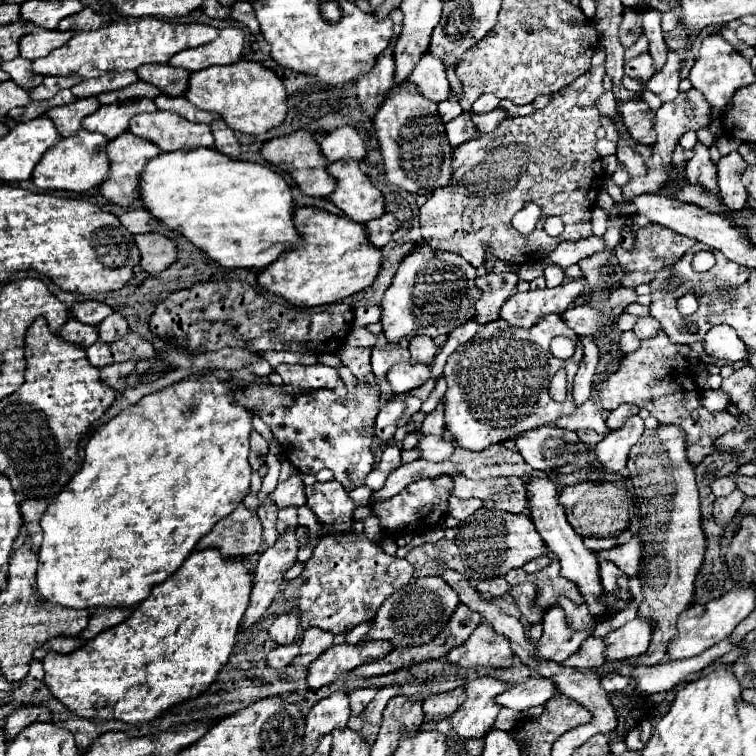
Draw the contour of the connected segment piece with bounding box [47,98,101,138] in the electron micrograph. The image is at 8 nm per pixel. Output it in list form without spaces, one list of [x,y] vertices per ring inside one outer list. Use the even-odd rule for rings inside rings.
[[[83,98],[83,100],[75,100],[69,106],[57,106],[51,108],[47,112],[47,116],[53,120],[57,132],[67,138],[73,136],[79,128],[81,128],[81,120],[89,114],[93,114],[99,108],[99,100],[97,98]]]

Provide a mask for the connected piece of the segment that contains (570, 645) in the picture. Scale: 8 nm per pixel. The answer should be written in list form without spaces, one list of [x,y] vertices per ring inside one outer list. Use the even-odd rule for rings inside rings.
[[[553,608],[553,612],[547,612],[543,618],[543,636],[535,644],[535,658],[563,662],[577,652],[581,642],[591,634],[593,632],[573,632],[565,622],[565,612]]]

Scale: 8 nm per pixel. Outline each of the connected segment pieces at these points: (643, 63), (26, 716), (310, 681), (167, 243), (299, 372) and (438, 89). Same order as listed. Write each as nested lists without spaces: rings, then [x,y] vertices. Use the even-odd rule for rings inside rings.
[[[645,52],[645,54],[639,54],[635,58],[631,58],[629,62],[625,62],[625,74],[629,78],[635,78],[639,80],[641,84],[647,84],[649,78],[655,74],[655,68],[653,68],[653,58]]]
[[[23,706],[23,708],[17,708],[5,720],[5,726],[3,726],[7,742],[11,742],[17,736],[17,732],[25,730],[33,722],[51,722],[51,712],[47,710],[47,706]]]
[[[371,640],[357,646],[349,646],[345,642],[339,646],[331,646],[307,668],[307,688],[319,690],[321,686],[333,684],[341,674],[361,664],[375,662],[389,650],[389,644],[373,644]]]
[[[163,234],[135,236],[135,244],[141,252],[141,268],[153,276],[159,276],[177,260],[177,244]]]
[[[279,364],[275,372],[283,378],[285,384],[301,388],[301,390],[319,390],[319,388],[329,388],[337,392],[341,398],[347,394],[347,388],[343,380],[339,378],[337,370],[325,364],[313,364],[313,366],[303,366],[303,364]]]
[[[429,52],[419,60],[419,64],[415,66],[409,80],[417,86],[417,90],[425,98],[429,98],[437,104],[451,98],[449,80],[447,80],[447,74],[445,74],[445,64]]]

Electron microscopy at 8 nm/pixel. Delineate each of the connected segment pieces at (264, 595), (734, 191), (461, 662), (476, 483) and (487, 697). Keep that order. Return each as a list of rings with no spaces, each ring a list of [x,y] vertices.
[[[281,508],[281,510],[279,510],[279,520],[283,520],[283,522],[289,526],[289,530],[287,530],[287,534],[279,536],[277,544],[271,546],[271,548],[267,548],[267,550],[261,554],[259,562],[257,562],[257,568],[255,568],[255,584],[253,584],[253,590],[251,590],[251,602],[249,602],[249,606],[247,606],[247,610],[245,610],[243,618],[241,618],[241,628],[251,628],[253,624],[257,624],[257,622],[263,618],[263,614],[265,614],[267,608],[271,606],[275,594],[279,592],[279,586],[281,586],[281,582],[283,582],[285,572],[287,572],[287,570],[295,564],[295,560],[297,560],[297,550],[299,550],[299,546],[301,546],[301,544],[297,542],[297,538],[295,538],[295,528],[299,526],[299,524],[297,524],[297,510],[295,510],[295,508]]]
[[[731,152],[723,156],[717,164],[717,178],[721,188],[723,203],[732,211],[743,210],[747,202],[745,186],[741,184],[741,174],[747,168],[747,162],[741,158],[739,152]]]
[[[481,624],[475,628],[465,644],[449,652],[447,660],[457,666],[509,668],[513,664],[513,652],[505,636],[497,634],[491,626]]]
[[[461,476],[461,482],[455,482],[451,494],[457,498],[479,498],[485,508],[511,514],[521,514],[525,510],[525,484],[517,476],[489,480],[469,480]]]
[[[477,678],[465,686],[467,700],[451,716],[451,726],[459,738],[483,738],[493,726],[501,706],[493,704],[499,692],[505,692],[509,684],[495,678]]]

